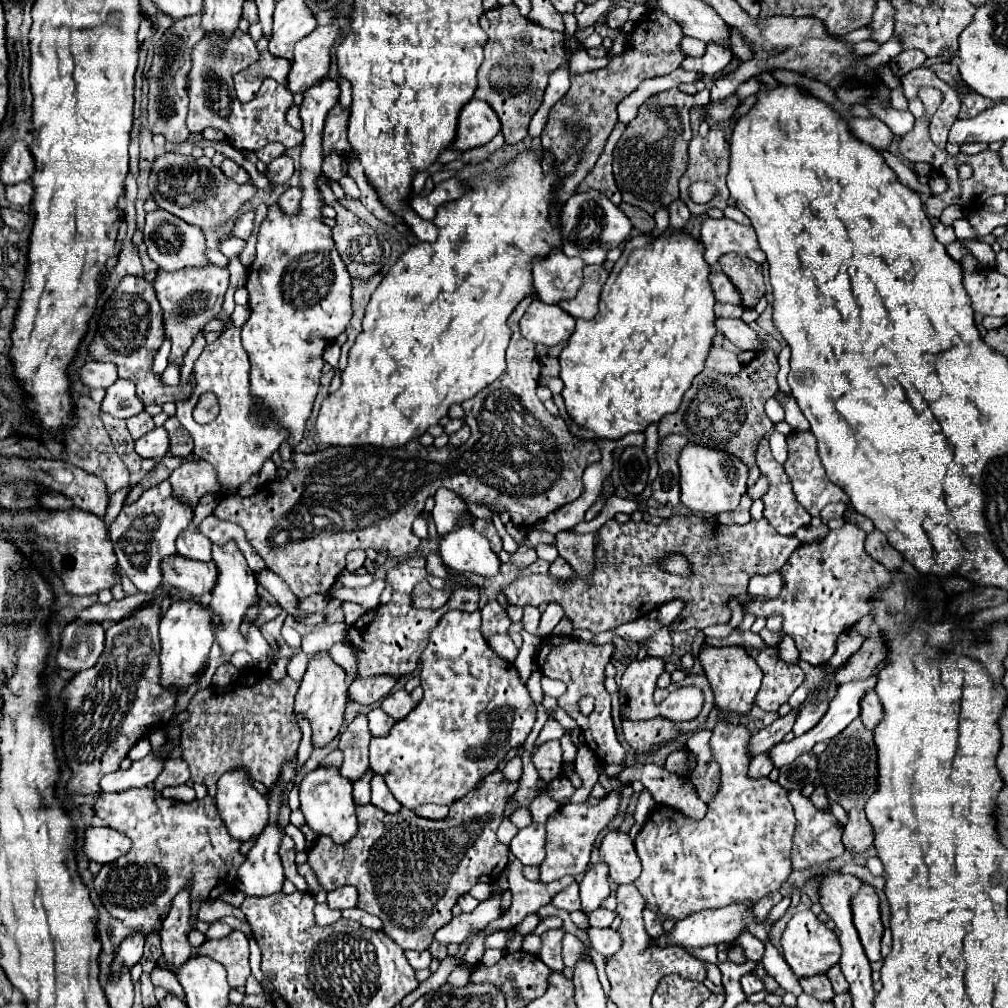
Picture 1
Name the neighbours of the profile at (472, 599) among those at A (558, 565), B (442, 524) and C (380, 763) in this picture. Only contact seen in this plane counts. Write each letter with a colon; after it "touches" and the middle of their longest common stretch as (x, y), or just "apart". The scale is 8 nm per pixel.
A: apart
B: apart
C: touches (438, 621)

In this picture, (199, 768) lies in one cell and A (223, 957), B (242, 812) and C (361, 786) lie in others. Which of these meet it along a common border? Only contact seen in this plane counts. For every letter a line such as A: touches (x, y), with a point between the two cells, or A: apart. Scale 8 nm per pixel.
A: apart
B: touches (226, 773)
C: apart

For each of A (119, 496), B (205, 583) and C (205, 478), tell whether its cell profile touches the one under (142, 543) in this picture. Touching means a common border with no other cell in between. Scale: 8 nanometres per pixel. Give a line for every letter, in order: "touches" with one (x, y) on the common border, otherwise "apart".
A: touches (117, 514)
B: touches (161, 566)
C: touches (177, 498)

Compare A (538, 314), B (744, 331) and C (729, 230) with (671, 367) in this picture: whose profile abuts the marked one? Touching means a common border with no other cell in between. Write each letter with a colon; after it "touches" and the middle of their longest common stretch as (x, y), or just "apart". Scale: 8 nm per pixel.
A: touches (572, 332)
B: touches (714, 325)
C: touches (703, 256)

